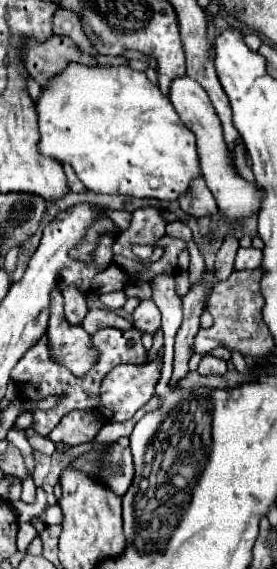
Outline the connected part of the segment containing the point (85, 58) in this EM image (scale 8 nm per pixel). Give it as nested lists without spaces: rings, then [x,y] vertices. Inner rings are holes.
[[[52,35],[44,43],[30,43],[26,49],[26,69],[30,77],[40,85],[46,87],[46,83],[64,71],[68,63],[82,63],[82,65],[94,65],[98,67],[98,61],[90,55],[84,55],[78,45],[70,37]]]

